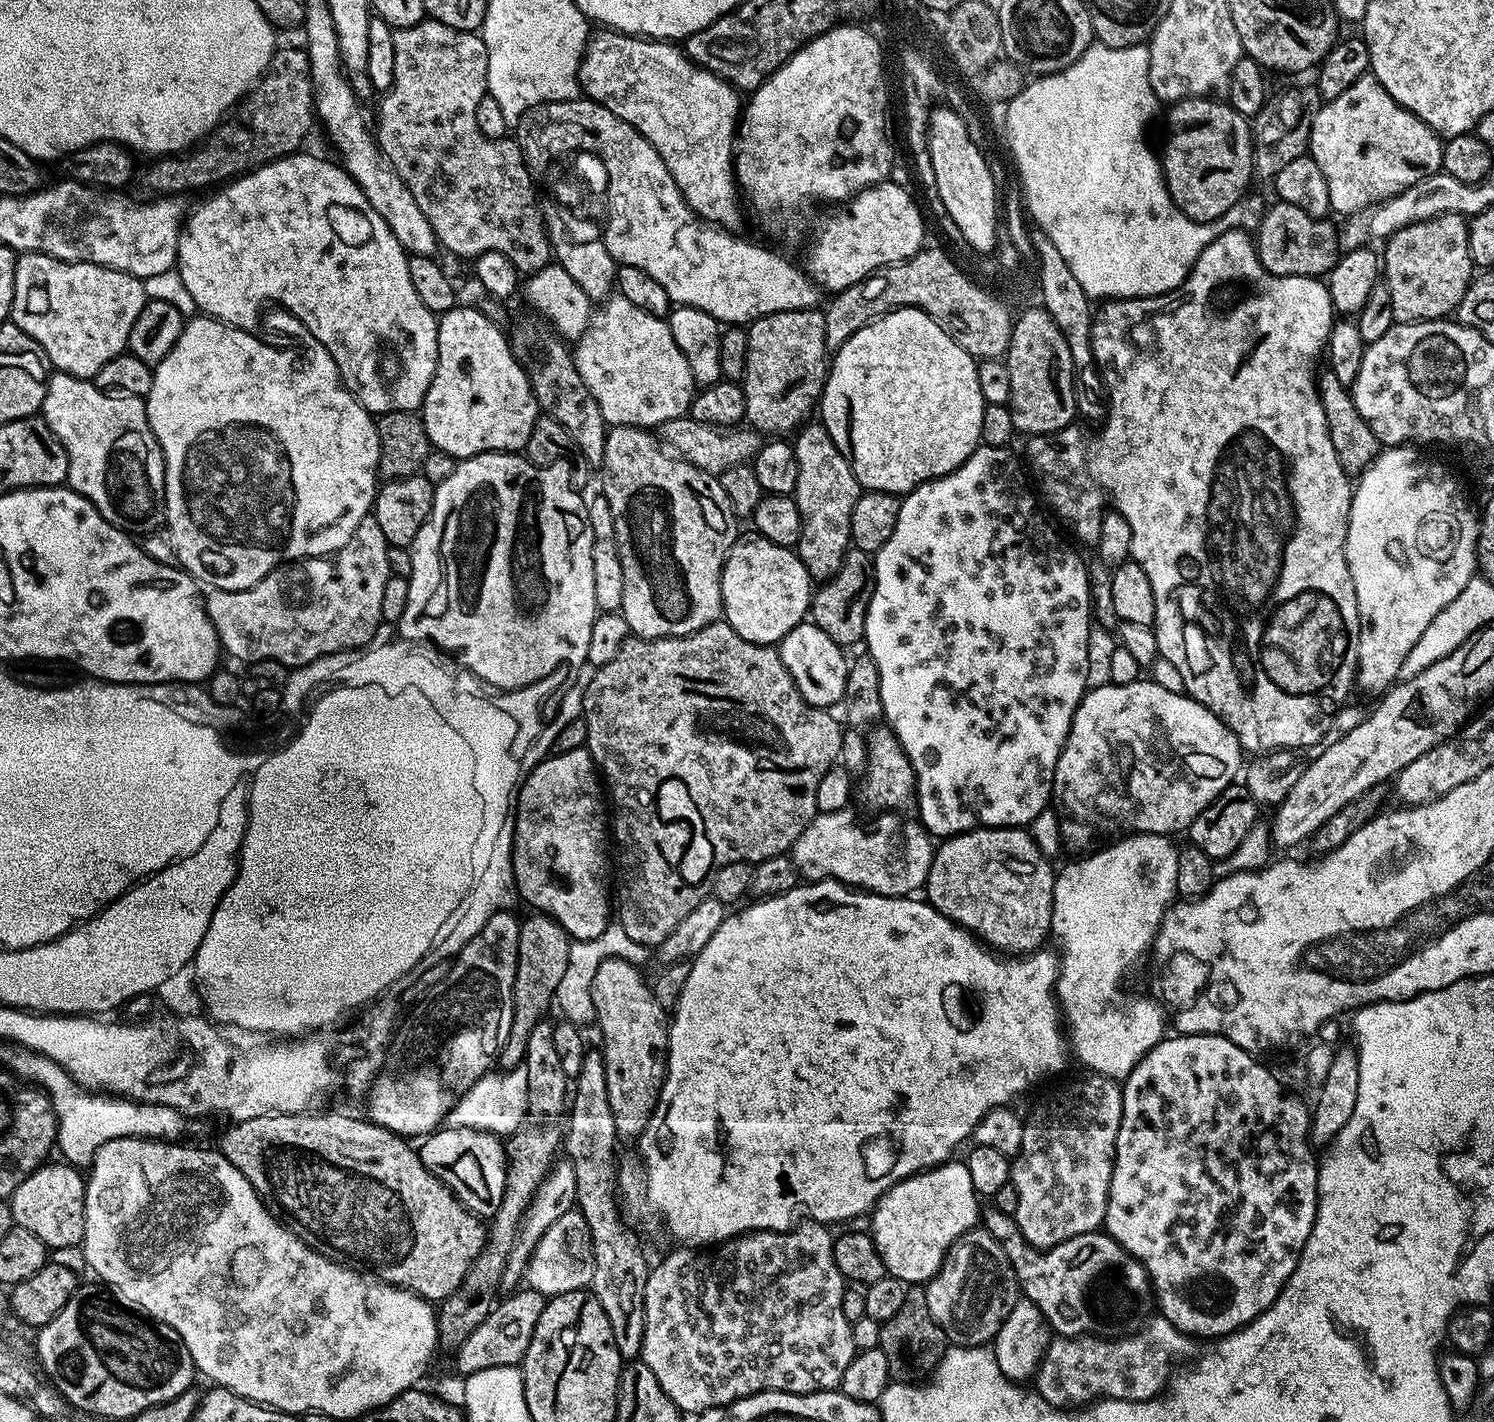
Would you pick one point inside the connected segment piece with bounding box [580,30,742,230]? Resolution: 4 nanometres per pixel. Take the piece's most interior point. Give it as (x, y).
(690, 115)

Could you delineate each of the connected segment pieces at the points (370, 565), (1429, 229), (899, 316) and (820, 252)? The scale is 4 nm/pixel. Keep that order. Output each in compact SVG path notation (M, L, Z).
M369 514L331 558L310 556L282 563L246 590L211 589L203 597L204 609L218 634L221 649L236 660L273 660L282 662L291 670L306 662L314 662L314 658L322 658L322 654L351 652L371 645L376 639L376 627L382 623L382 590L392 575L389 547L386 534L382 534L375 516Z
M1442 214L1406 226L1388 237L1383 245L1384 252L1382 251L1382 280L1390 290L1395 323L1414 324L1417 320L1443 320L1455 313L1468 285L1474 279L1468 226L1469 221L1459 214Z
M899 308L873 324L862 326L841 348L835 349L830 360L828 378L824 381L824 390L818 401L818 416L826 426L830 438L834 438L834 446L848 459L848 465L858 478L861 489L870 492L894 492L907 494L927 480L937 480L939 476L950 474L954 469L962 467L972 457L973 452L981 447L980 431L982 430L982 410L985 402L982 390L978 386L977 361L965 350L964 346L956 341L951 332L944 329L944 325L921 308Z
M885 182L875 188L867 188L853 196L843 206L833 207L816 224L812 232L812 245L808 248L808 264L806 271L821 289L835 294L854 286L854 282L862 282L872 272L885 268L887 264L897 264L909 260L915 252L925 247L924 216L916 205L916 200L900 184Z

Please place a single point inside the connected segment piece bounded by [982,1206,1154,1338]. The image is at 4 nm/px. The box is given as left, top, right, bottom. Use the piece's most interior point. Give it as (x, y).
(1089, 1285)

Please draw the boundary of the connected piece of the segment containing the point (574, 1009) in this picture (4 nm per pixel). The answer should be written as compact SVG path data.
M610 922L605 931L597 939L573 941L570 948L570 962L567 964L565 977L558 984L554 1002L559 1006L563 1019L570 1021L577 1027L585 1027L584 1024L593 1025L596 1021L596 1007L593 1002L593 982L597 974L598 966L608 957L620 957L637 966L650 958L651 947L647 944L638 943L630 934L622 928L618 922Z

